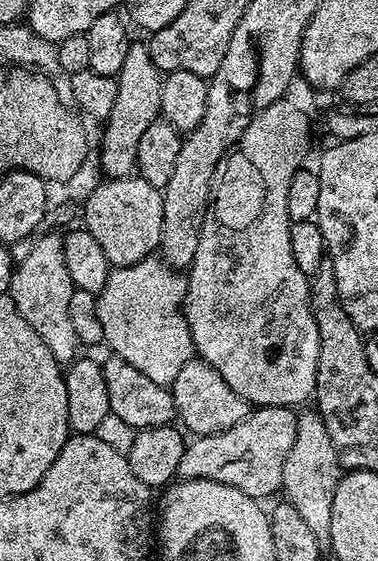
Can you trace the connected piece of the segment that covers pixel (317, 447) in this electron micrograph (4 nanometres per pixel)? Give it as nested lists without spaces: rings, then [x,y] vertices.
[[[309,411],[300,413],[296,418],[296,434],[294,447],[290,447],[290,455],[286,455],[286,467],[282,471],[282,493],[287,504],[302,515],[302,520],[314,531],[316,538],[322,543],[330,539],[330,515],[334,508],[334,491],[342,476],[342,466],[334,451],[334,443],[330,443],[330,431],[326,431],[326,423],[322,423],[319,413]]]

